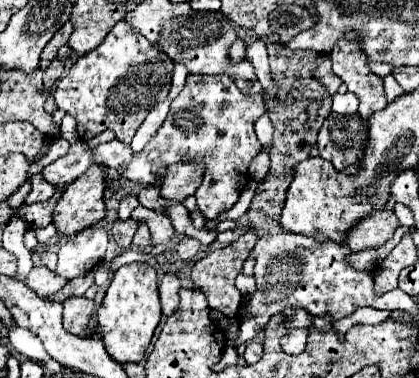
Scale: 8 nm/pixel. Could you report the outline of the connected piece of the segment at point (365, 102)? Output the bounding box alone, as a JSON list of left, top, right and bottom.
[329,31,387,121]

